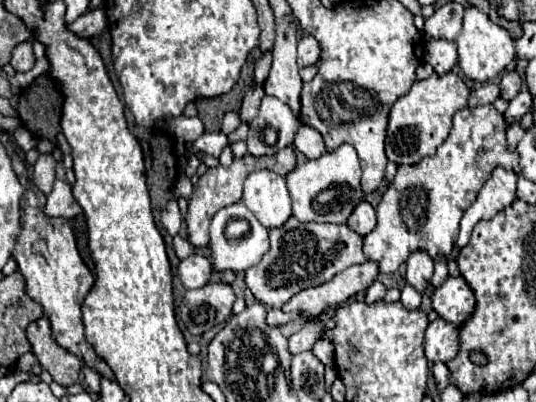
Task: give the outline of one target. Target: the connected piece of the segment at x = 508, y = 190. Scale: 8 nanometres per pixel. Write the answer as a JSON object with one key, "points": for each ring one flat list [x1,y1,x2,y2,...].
{"points":[[497,167,491,173,491,179,479,191,475,203,463,213,457,247,465,247,469,243,471,231,481,219,491,219,495,213,507,209,517,199,517,195,515,195,517,179,519,177,515,173,505,171,503,167]]}

